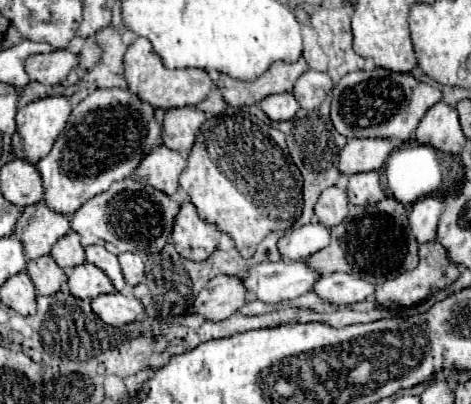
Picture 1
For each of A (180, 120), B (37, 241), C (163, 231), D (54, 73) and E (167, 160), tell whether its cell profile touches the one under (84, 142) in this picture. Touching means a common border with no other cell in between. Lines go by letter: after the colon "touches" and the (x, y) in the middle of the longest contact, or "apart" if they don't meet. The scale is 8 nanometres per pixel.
A: touches (161, 133)
B: touches (54, 211)
C: touches (99, 193)
D: apart
E: touches (143, 157)

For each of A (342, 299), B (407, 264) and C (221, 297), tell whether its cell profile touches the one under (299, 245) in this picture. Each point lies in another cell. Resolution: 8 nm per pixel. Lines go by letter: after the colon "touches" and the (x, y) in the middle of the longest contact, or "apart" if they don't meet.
A: apart
B: touches (320, 249)
C: apart

